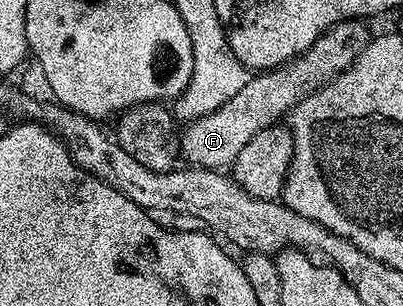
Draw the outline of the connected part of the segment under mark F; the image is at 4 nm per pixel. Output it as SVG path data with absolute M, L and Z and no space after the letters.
M363 20L340 21L322 34L313 45L274 69L260 71L222 107L195 118L180 133L180 152L185 162L198 169L227 170L238 159L238 151L266 127L277 124L303 97L315 94L356 62L370 40Z

